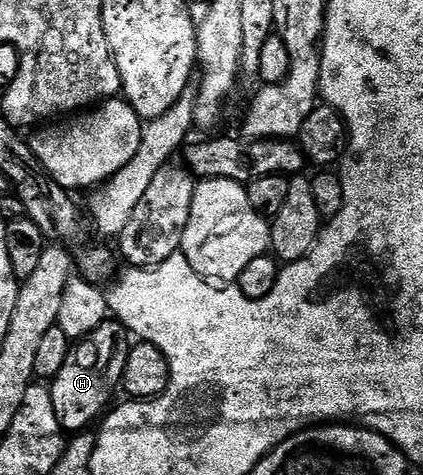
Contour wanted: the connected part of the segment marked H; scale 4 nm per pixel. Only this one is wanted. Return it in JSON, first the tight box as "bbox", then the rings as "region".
{"bbox":[49,320,131,432],"region":[[[110,320],[99,324],[95,332],[72,343],[67,361],[59,376],[51,379],[49,391],[51,404],[55,404],[55,416],[59,416],[61,429],[66,432],[85,432],[110,409],[109,401],[121,386],[123,368],[127,368],[127,356],[131,335],[122,322]]]}

